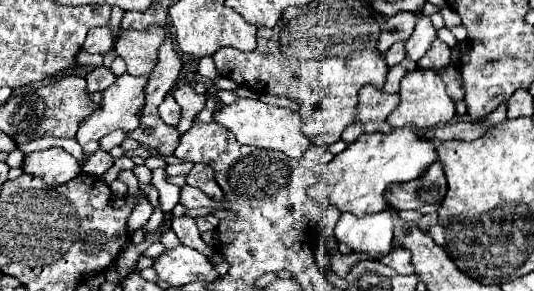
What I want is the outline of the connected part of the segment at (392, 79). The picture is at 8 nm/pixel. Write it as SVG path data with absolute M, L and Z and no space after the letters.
M395 66L395 68L389 68L389 74L387 74L387 82L385 82L385 92L397 92L397 86L399 86L399 78L405 76L405 70L401 66Z

